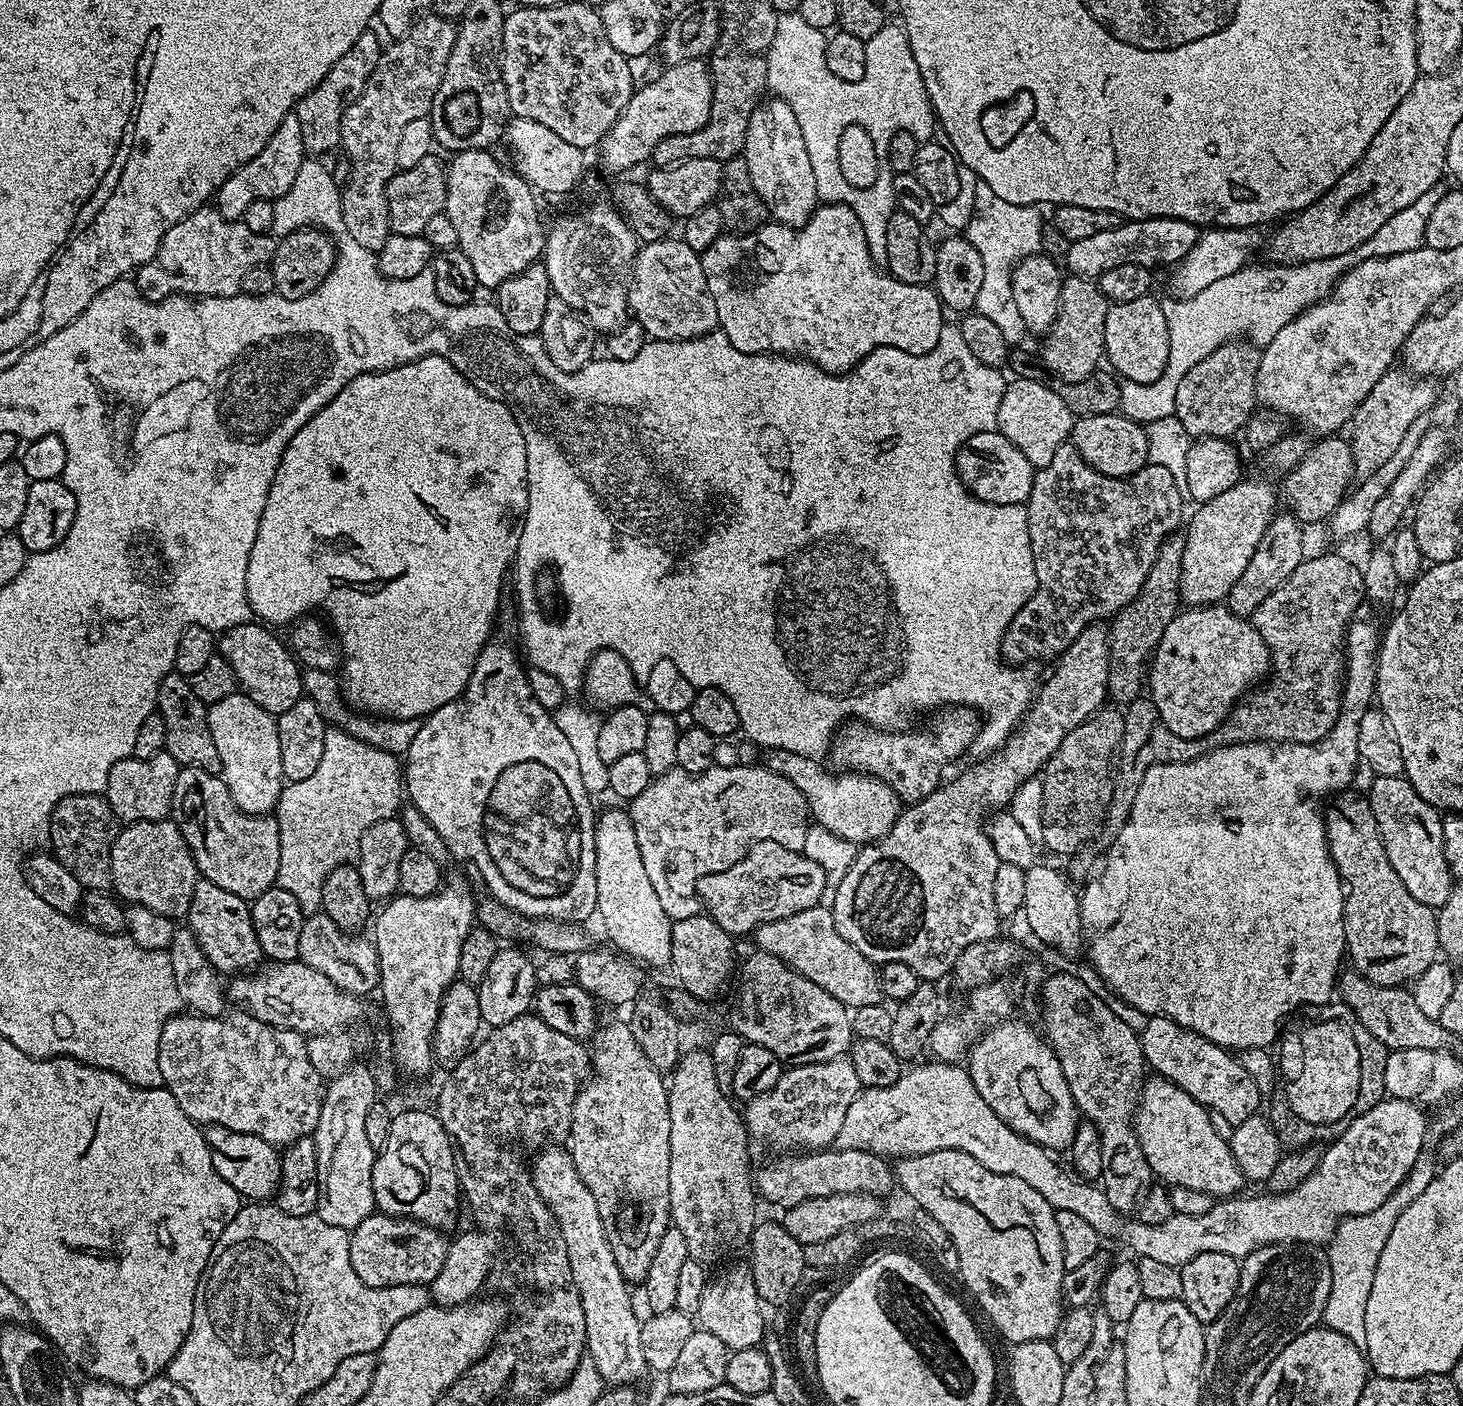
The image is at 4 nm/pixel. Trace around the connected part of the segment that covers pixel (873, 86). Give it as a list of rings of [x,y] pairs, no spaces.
[[[799,11],[779,13],[778,30],[774,34],[774,42],[768,47],[767,91],[777,100],[785,100],[798,118],[802,138],[806,141],[806,154],[810,154],[810,166],[814,169],[817,197],[825,204],[845,204],[847,208],[854,210],[854,214],[858,214],[858,222],[862,222],[862,230],[866,230],[868,249],[873,254],[882,254],[886,250],[888,220],[898,210],[896,192],[892,189],[894,173],[891,168],[884,166],[879,169],[876,181],[869,188],[855,188],[848,184],[839,168],[839,138],[842,137],[844,128],[857,124],[869,132],[877,151],[884,154],[888,151],[890,138],[900,128],[928,138],[938,121],[932,110],[932,103],[928,101],[918,62],[914,62],[908,36],[899,23],[885,22],[882,30],[878,30],[874,38],[866,41],[866,74],[858,82],[842,82],[842,78],[834,78],[834,74],[826,70],[825,39],[825,33],[814,30],[814,26],[802,19]]]

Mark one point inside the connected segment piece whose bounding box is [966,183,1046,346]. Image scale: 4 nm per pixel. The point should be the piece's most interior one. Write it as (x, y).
(1005, 233)

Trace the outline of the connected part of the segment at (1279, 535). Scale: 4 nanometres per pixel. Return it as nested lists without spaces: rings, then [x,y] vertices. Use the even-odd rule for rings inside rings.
[[[1280,514],[1272,521],[1272,525],[1266,530],[1262,542],[1258,542],[1258,550],[1254,550],[1254,558],[1250,558],[1250,566],[1246,566],[1246,571],[1238,582],[1230,590],[1226,601],[1226,607],[1236,616],[1245,618],[1251,617],[1253,612],[1294,574],[1294,570],[1306,558],[1304,552],[1304,532],[1301,521],[1291,514]],[[1301,528],[1301,529],[1300,529]]]

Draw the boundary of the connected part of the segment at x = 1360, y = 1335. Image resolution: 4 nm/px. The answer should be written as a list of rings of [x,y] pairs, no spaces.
[[[1427,1158],[1417,1160],[1416,1165],[1408,1172],[1408,1177],[1378,1206],[1378,1210],[1367,1212],[1364,1216],[1345,1216],[1336,1227],[1336,1234],[1330,1241],[1326,1259],[1332,1271],[1330,1298],[1326,1298],[1323,1327],[1342,1334],[1350,1342],[1363,1346],[1366,1342],[1366,1302],[1370,1298],[1370,1286],[1374,1286],[1374,1270],[1378,1266],[1378,1258],[1382,1258],[1382,1246],[1386,1246],[1386,1238],[1390,1238],[1390,1230],[1394,1230],[1394,1222],[1398,1222],[1398,1214],[1426,1186],[1430,1186],[1433,1176],[1438,1171]]]

